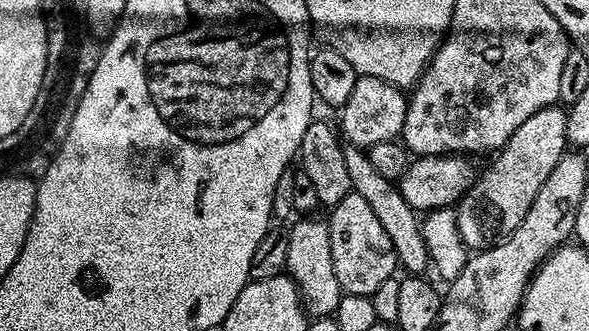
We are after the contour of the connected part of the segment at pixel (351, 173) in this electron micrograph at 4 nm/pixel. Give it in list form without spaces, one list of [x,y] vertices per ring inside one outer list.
[[[353,146],[344,147],[344,162],[348,165],[348,178],[352,178],[352,191],[365,198],[368,206],[376,213],[380,226],[388,233],[388,238],[398,255],[398,263],[410,274],[422,274],[430,268],[430,255],[428,246],[424,246],[424,234],[422,233],[422,220],[419,213],[414,211],[408,202],[404,202],[402,192],[399,191],[397,183],[384,174],[379,174],[372,166],[369,151]]]

